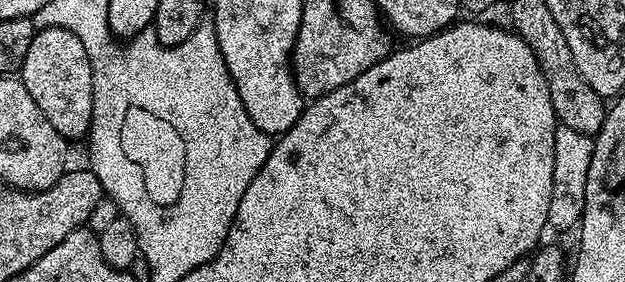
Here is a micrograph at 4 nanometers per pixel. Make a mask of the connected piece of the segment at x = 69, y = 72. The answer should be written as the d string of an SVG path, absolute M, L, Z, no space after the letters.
M43 27L34 34L19 68L21 84L29 90L31 97L35 97L35 105L43 109L43 117L47 117L47 121L51 121L51 125L55 125L55 129L63 137L77 135L91 123L91 112L95 107L95 77L93 81L93 67L89 64L89 55L90 48L85 47L83 41L75 37L75 33L62 27Z

